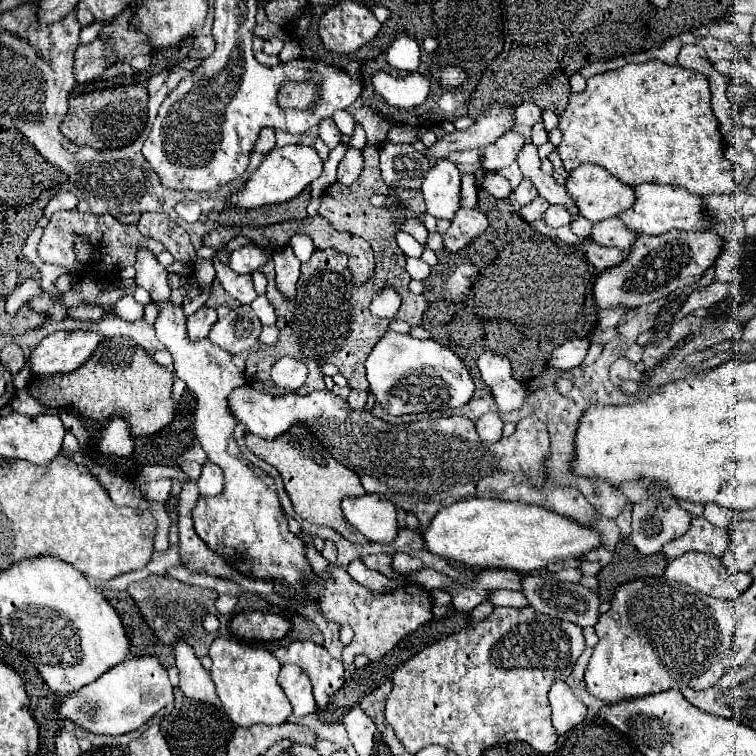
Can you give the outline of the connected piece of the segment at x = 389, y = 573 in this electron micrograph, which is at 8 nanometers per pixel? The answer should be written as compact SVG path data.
M369 554L369 556L363 556L361 562L369 568L369 570L377 570L379 574L387 576L387 578L397 578L401 576L399 572L393 570L391 566L391 556L389 554Z

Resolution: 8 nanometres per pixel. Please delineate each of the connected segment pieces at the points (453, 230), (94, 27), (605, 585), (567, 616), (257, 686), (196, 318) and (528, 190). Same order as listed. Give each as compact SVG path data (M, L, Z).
M459 208L447 234L443 236L445 248L451 252L459 252L465 248L475 236L483 234L489 226L487 214L479 208Z
M95 20L95 22L91 22L85 30L81 30L81 44L89 44L89 42L93 42L97 36L99 36L99 32L107 26L107 24L111 24L113 20L105 20L105 22L101 22L101 20Z
M621 540L615 546L613 560L603 566L597 574L599 578L599 596L601 600L609 602L613 598L613 592L623 582L631 582L635 578L645 576L661 576L669 564L669 558L665 554L653 554L643 556L629 540Z
M525 576L521 584L523 584L523 594L529 600L529 606L543 612L543 614L563 618L563 620L573 622L573 624L577 624L581 628L595 626L597 620L599 620L599 604L601 604L601 600L593 590L583 588L581 584L551 582L547 578L543 578L543 576Z
M223 636L215 638L209 656L213 660L211 676L217 686L217 696L223 704L225 714L237 724L237 726L253 726L253 724L283 724L291 716L291 704L283 690L277 684L279 674L279 660L275 656L261 648L261 646L247 646L239 640L227 640Z
M201 306L193 316L187 318L187 332L189 332L189 338L191 338L191 340L207 338L207 334L209 334L211 326L215 324L215 320L217 320L215 308Z
M521 180L521 184L513 190L513 194L515 194L517 202L521 206L525 206L525 204L529 204L537 196L537 188L531 184L531 180Z

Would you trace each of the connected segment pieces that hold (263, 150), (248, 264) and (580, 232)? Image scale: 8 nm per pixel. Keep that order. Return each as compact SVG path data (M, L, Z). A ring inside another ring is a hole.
M265 128L261 134L259 134L259 140L255 144L255 152L259 154L269 154L275 146L275 132L271 128Z
M243 246L229 256L229 268L235 270L237 274L251 274L259 270L271 256L263 254L259 246Z
M579 218L579 220L571 222L571 228L579 236L581 242L591 242L591 222L587 218Z

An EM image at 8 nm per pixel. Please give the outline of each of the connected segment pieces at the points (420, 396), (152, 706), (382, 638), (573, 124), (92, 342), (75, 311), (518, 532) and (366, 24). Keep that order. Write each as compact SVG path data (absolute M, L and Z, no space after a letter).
M389 330L375 344L367 356L365 368L371 392L381 402L385 412L393 416L459 408L467 404L475 392L469 372L449 348L435 340L417 340L409 334L397 334L393 330Z
M155 656L129 658L119 666L105 672L99 680L81 688L79 692L65 696L59 704L59 714L75 722L77 726L95 734L125 734L143 726L153 714L173 702L173 686L167 678L167 670Z
M335 568L333 574L325 582L323 594L317 598L321 604L323 614L337 622L337 624L349 624L355 630L355 636L351 644L343 648L343 662L351 664L357 654L367 654L369 660L383 658L391 648L395 648L407 634L415 632L419 626L429 622L433 618L431 614L431 596L427 590L415 584L399 586L395 592L371 592L365 586L357 584L345 568Z
M651 60L597 74L587 80L585 92L569 96L569 104L559 118L559 128L563 142L557 146L557 154L567 172L581 164L597 164L631 186L643 182L673 184L701 196L731 194L739 182L739 170L723 156L719 120L713 116L709 82L701 72Z
M73 330L55 332L41 340L31 354L31 366L35 376L73 372L83 366L95 348L103 342L103 334L97 330Z
M81 304L81 306L69 310L71 318L83 320L83 322L87 322L87 320L99 320L103 314L105 314L103 308L99 308L97 304Z
M467 498L443 508L435 514L423 540L427 548L447 560L461 562L471 568L509 568L515 572L541 570L547 564L577 560L589 550L603 546L601 532L583 526L563 514L543 506L505 502L497 498Z
M341 2L329 8L319 20L319 36L327 50L351 54L371 42L381 30L381 22L363 4Z

